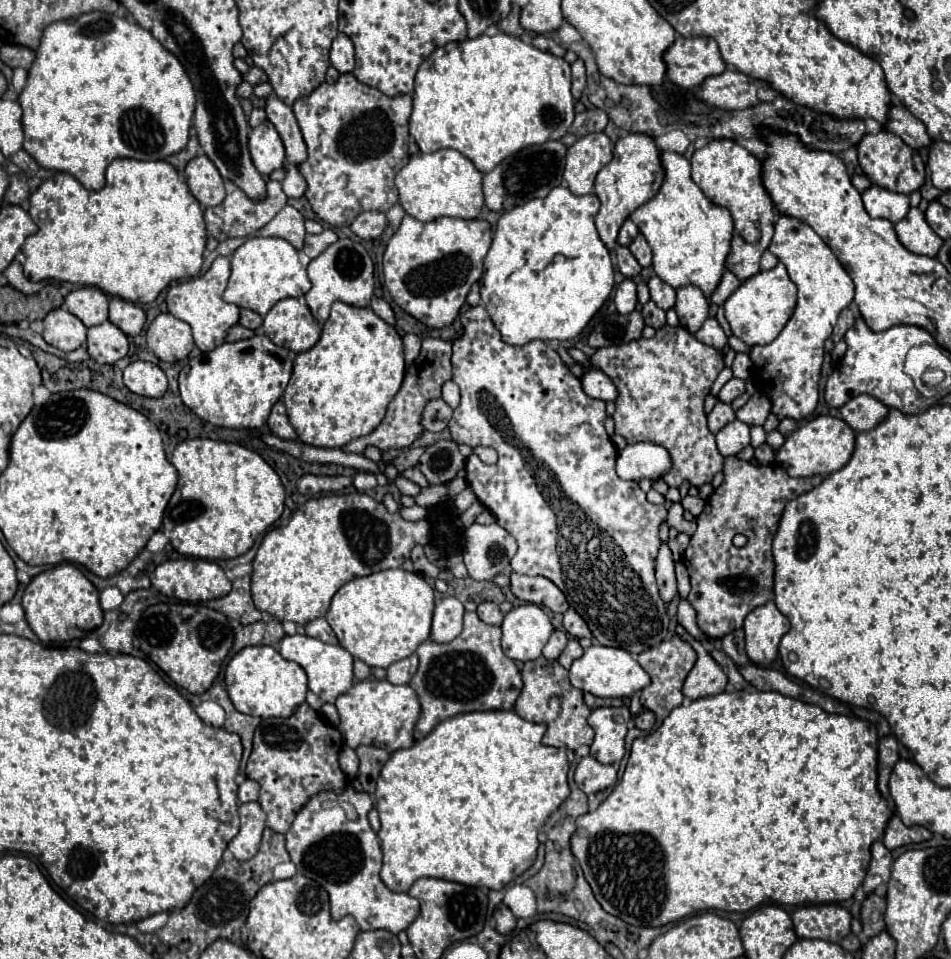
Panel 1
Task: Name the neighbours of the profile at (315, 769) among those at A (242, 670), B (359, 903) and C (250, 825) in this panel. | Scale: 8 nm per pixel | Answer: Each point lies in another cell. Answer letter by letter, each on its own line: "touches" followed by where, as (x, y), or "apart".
A: touches (282, 716)
B: touches (310, 798)
C: touches (263, 812)

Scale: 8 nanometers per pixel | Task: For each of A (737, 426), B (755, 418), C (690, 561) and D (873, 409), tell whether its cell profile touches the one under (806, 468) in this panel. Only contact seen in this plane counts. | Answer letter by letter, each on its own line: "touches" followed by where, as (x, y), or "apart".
A: apart
B: apart
C: touches (796, 477)
D: touches (847, 424)

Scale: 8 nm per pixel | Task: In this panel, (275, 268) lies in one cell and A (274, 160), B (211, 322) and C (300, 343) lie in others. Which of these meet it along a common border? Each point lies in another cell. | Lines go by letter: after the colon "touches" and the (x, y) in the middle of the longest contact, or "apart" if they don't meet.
A: apart
B: touches (227, 285)
C: touches (280, 300)

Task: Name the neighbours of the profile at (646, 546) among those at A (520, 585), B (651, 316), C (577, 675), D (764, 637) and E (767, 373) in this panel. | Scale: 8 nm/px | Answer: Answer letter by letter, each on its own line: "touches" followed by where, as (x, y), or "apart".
A: touches (549, 580)
B: apart
C: touches (617, 648)
D: apart
E: apart

